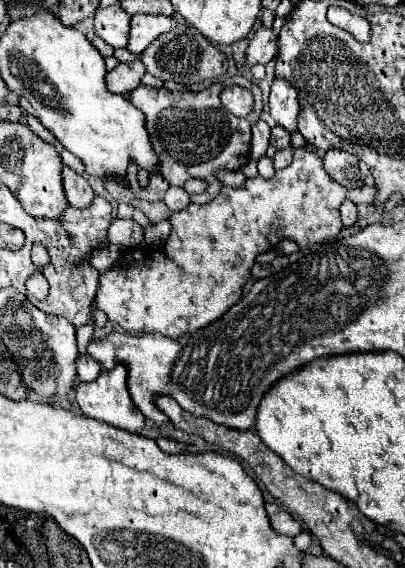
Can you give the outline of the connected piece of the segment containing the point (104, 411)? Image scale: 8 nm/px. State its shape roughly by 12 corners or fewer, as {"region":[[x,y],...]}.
{"region":[[120,362],[76,386],[90,418],[128,432],[144,426]]}

